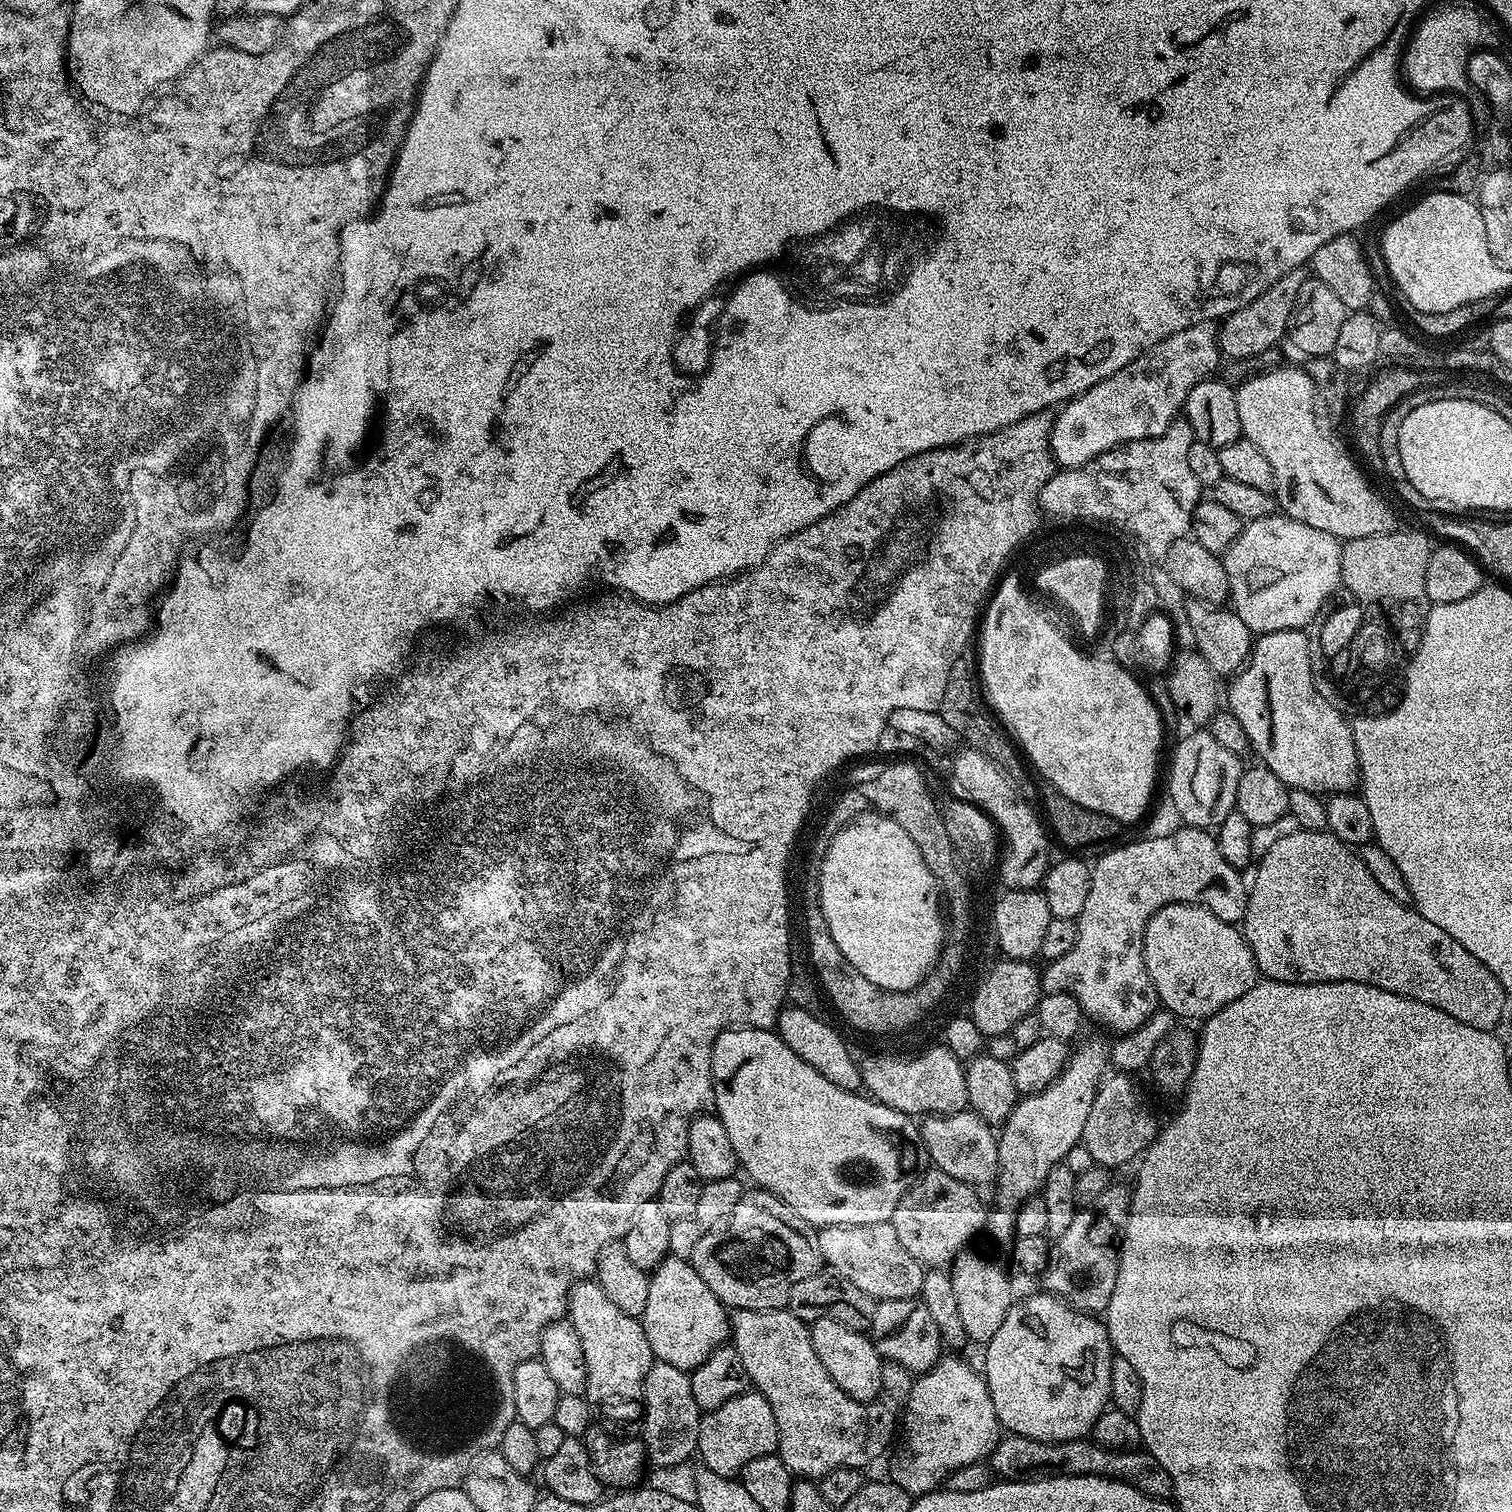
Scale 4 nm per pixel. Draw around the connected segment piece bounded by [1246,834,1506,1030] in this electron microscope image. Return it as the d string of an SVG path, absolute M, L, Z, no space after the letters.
M1297 834L1290 838L1282 838L1280 844L1275 844L1271 852L1268 852L1255 865L1256 885L1253 883L1248 889L1248 905L1246 906L1246 939L1250 950L1256 956L1257 969L1269 980L1286 980L1289 982L1327 982L1330 980L1353 980L1359 984L1369 984L1390 990L1399 996L1409 996L1418 1002L1426 1002L1426 1006L1434 1006L1438 1010L1448 1012L1450 1018L1464 1020L1466 1026L1475 1028L1495 1029L1496 1020L1504 1016L1504 999L1506 993L1499 987L1495 980L1490 978L1486 966L1475 963L1472 956L1467 955L1463 948L1454 940L1450 940L1445 932L1441 932L1438 926L1424 923L1416 909L1411 906L1401 906L1397 900L1392 900L1390 894L1382 890L1374 882L1374 874L1368 873L1362 867L1359 859L1352 856L1351 851L1346 850L1345 845L1339 843L1331 834Z

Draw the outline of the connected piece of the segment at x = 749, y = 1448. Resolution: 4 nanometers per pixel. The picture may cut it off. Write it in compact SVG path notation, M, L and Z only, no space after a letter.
M749 1390L738 1394L738 1398L730 1398L730 1402L718 1406L718 1410L700 1417L696 1443L698 1460L703 1467L714 1470L714 1474L739 1477L746 1462L773 1455L779 1446L778 1422L774 1422L774 1410L770 1410L770 1402L766 1402L761 1392Z

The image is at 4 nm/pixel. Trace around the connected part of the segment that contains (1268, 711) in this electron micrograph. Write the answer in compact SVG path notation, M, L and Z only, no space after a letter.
M1278 630L1265 632L1255 641L1248 663L1226 684L1226 708L1242 722L1251 751L1260 755L1259 763L1268 768L1289 789L1310 790L1317 794L1335 794L1353 791L1360 783L1358 750L1354 750L1352 725L1345 713L1330 703L1316 689L1312 677L1307 631Z

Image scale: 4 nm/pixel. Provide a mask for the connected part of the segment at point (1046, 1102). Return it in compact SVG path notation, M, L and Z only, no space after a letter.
M1088 1040L1080 1049L1073 1051L1068 1057L1068 1063L1064 1065L1063 1072L1059 1072L1054 1078L1054 1082L1050 1082L1041 1090L1041 1092L1034 1092L1031 1094L1024 1094L1017 1099L1016 1104L1012 1108L1012 1113L1006 1117L1003 1122L1002 1127L998 1132L998 1162L1000 1163L1000 1171L998 1173L998 1185L1000 1184L1000 1189L996 1192L996 1204L997 1208L987 1213L986 1216L986 1232L987 1235L992 1235L998 1243L1004 1244L1004 1246L1011 1245L1014 1237L1016 1236L1016 1213L1020 1205L1024 1203L1025 1200L1029 1200L1031 1196L1037 1195L1043 1189L1044 1183L1046 1182L1046 1174L1050 1174L1050 1170L1054 1165L1059 1164L1064 1161L1066 1154L1070 1154L1070 1150L1078 1143L1081 1143L1083 1138L1083 1131L1085 1129L1086 1118L1089 1117L1090 1108L1093 1105L1094 1096L1096 1094L1096 1089L1101 1084L1102 1073L1104 1071L1104 1064L1106 1068L1106 1044L1103 1044L1100 1040Z

